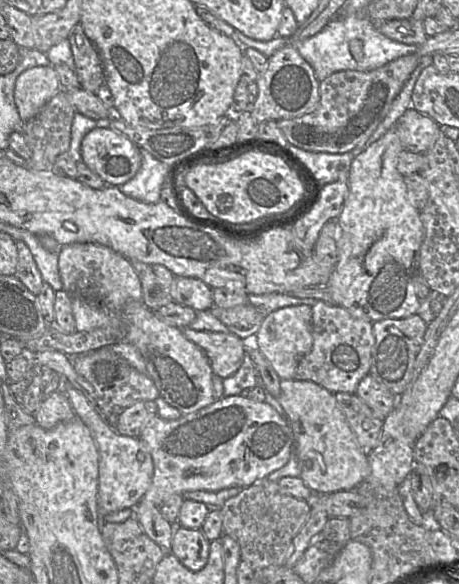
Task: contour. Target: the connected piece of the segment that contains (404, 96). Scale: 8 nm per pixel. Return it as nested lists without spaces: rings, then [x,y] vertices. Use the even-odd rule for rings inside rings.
[[[424,56],[409,79],[405,82],[402,90],[394,100],[391,109],[383,121],[378,125],[376,130],[372,133],[366,141],[367,146],[381,138],[389,129],[395,127],[398,119],[411,107],[411,95],[415,82],[424,68],[432,63],[432,56]]]

